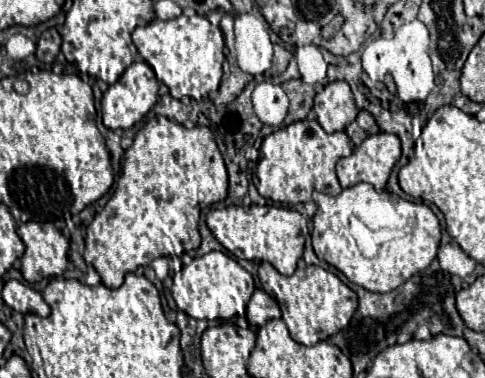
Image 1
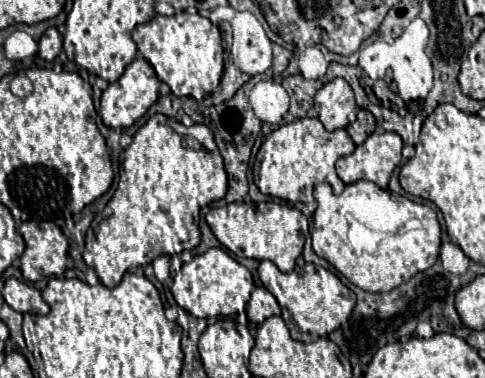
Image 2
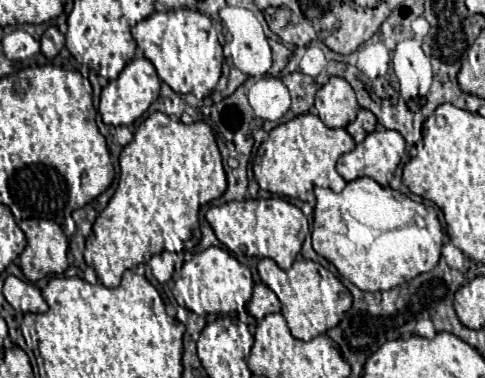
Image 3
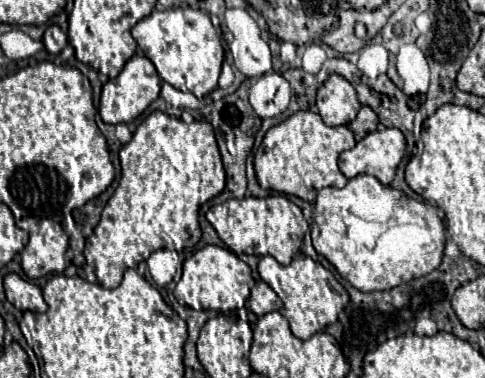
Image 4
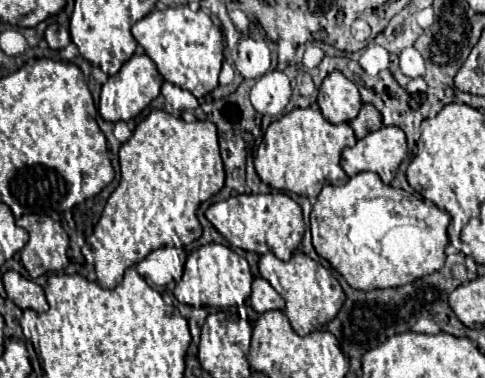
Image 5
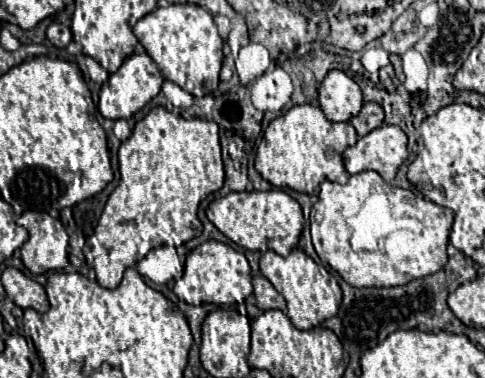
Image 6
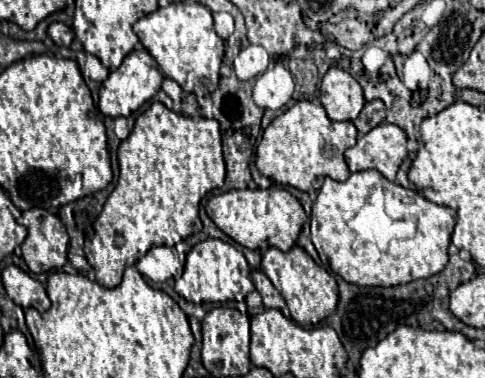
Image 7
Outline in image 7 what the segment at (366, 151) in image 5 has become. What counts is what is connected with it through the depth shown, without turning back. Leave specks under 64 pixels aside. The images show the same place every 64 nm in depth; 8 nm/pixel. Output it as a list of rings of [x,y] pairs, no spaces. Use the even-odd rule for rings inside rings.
[[[382,122],[368,134],[360,136],[356,146],[344,152],[350,172],[378,170],[384,178],[394,180],[400,164],[408,158],[406,132],[396,124]]]

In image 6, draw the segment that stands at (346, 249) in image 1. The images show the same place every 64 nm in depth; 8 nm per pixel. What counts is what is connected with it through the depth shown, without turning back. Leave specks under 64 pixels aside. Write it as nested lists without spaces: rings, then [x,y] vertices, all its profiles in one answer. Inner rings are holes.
[[[366,170],[350,176],[346,184],[324,180],[320,186],[318,202],[312,206],[310,224],[312,224],[312,244],[322,262],[328,262],[350,286],[368,288],[368,286],[402,286],[416,278],[436,274],[448,262],[446,246],[448,234],[454,222],[454,212],[442,208],[412,190],[392,186],[382,180],[378,172]]]

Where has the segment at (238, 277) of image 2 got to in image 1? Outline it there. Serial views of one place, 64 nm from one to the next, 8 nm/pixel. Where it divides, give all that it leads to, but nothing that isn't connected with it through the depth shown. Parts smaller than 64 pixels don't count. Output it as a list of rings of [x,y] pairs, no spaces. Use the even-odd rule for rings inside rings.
[[[212,250],[183,265],[178,277],[173,278],[170,292],[178,308],[196,320],[228,320],[232,316],[244,314],[254,292],[254,278],[228,254]]]

